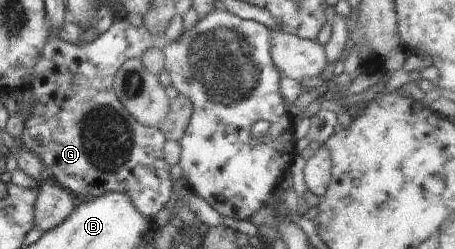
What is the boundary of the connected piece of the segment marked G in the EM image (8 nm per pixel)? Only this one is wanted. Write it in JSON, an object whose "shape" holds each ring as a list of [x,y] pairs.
{"shape":[[[117,20],[107,32],[93,42],[73,46],[59,38],[49,38],[35,64],[34,80],[31,80],[33,112],[20,129],[18,143],[37,157],[49,170],[62,188],[71,192],[79,201],[87,196],[102,196],[105,192],[125,192],[133,206],[141,214],[154,219],[162,219],[165,207],[171,201],[173,182],[170,165],[163,160],[162,149],[165,136],[157,127],[141,126],[123,108],[115,95],[114,78],[121,66],[129,60],[140,59],[149,48],[159,48],[165,44],[164,32],[159,36],[151,34],[145,24],[135,27],[128,21]]]}

